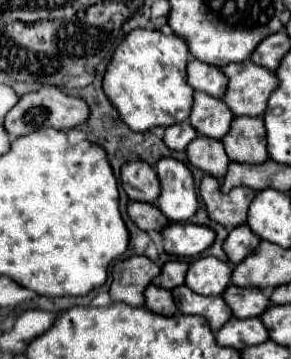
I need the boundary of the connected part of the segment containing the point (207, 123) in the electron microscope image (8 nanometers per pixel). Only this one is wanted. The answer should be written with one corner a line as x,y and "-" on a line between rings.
204,91
194,93
190,123
196,127
198,133
212,139
222,139
230,131
232,119
234,119
234,113
222,103
222,99
212,97

